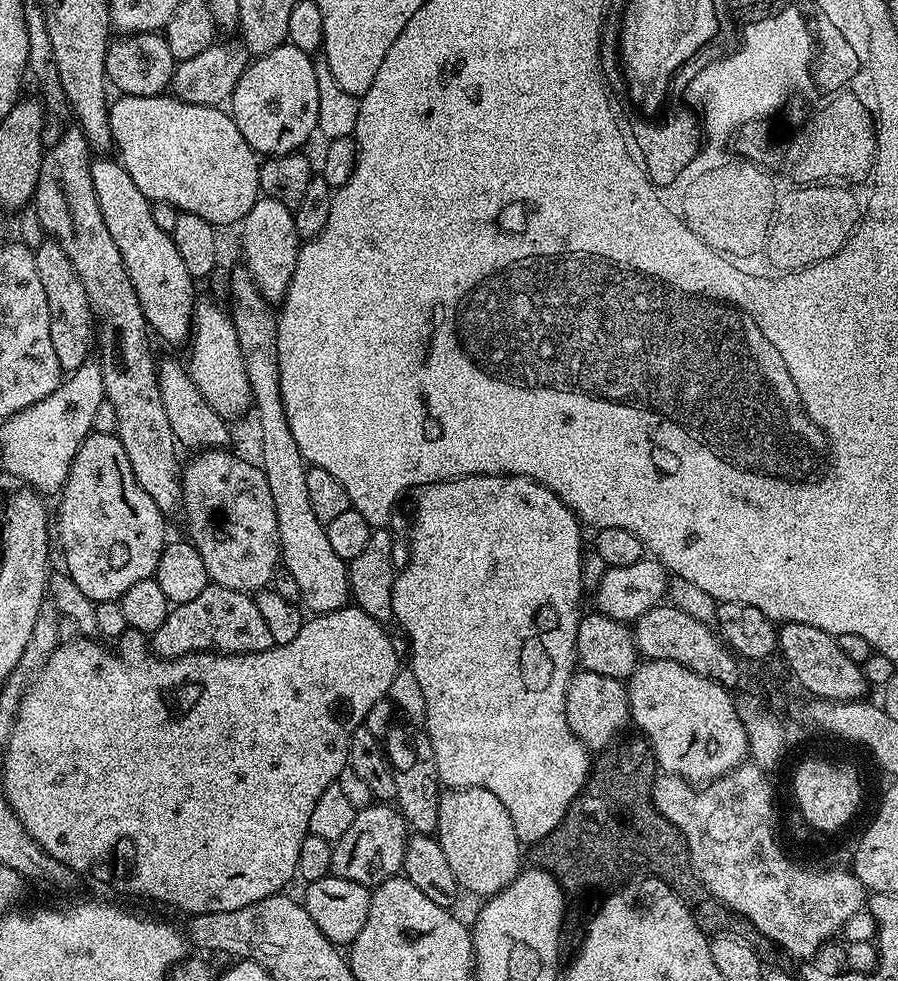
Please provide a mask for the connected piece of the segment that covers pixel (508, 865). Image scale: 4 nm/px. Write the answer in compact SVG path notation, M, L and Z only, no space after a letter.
M453 788L445 791L438 806L438 826L434 837L465 893L473 892L479 898L495 896L510 882L514 882L522 870L522 845L516 837L514 822L506 806L502 806L502 802L498 802L490 790Z

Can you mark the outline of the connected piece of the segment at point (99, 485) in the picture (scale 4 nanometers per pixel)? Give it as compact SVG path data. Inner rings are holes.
M93 431L91 436L87 436L82 442L82 446L78 450L78 454L74 458L74 462L70 466L70 474L68 481L65 482L62 491L59 493L60 509L54 512L54 532L60 535L60 548L64 551L63 567L68 573L68 577L74 582L74 586L78 586L78 590L82 590L82 594L86 594L86 598L93 602L102 600L119 601L122 594L126 594L126 590L130 590L130 586L134 586L134 582L142 582L142 578L153 578L156 574L158 566L158 558L162 554L166 537L164 537L164 520L165 513L158 510L158 506L154 506L154 498L150 498L150 494L146 494L146 490L142 490L142 486L138 486L138 482L134 478L134 470L130 470L130 458L126 458L126 450L122 446L120 437L110 432Z

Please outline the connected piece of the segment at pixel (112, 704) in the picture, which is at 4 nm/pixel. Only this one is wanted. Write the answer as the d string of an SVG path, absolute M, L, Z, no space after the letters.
M345 606L333 612L313 615L308 619L301 623L300 632L288 644L278 644L261 652L251 652L250 654L191 652L188 656L176 656L172 660L165 660L164 657L157 656L150 651L150 644L145 633L131 630L123 632L120 639L115 641L116 652L111 652L108 649L111 647L107 643L96 638L68 638L57 644L46 658L46 662L36 672L35 678L32 679L32 683L28 685L24 696L20 699L12 733L3 745L5 748L2 795L8 799L8 805L12 808L12 813L16 819L20 821L20 827L28 833L28 837L35 844L42 846L42 850L46 850L46 854L53 856L57 864L66 865L73 873L89 872L90 875L97 876L100 880L116 880L118 887L125 888L126 891L133 892L136 896L149 896L150 899L158 900L162 904L169 904L172 908L181 908L182 911L188 912L187 914L238 910L242 906L250 906L250 902L258 902L267 896L283 893L287 889L284 887L296 876L298 849L302 847L304 839L310 835L308 827L310 826L310 813L314 810L314 805L318 802L318 798L322 798L322 790L337 783L341 779L339 776L346 772L348 747L352 741L352 735L362 727L366 714L370 714L370 706L374 706L374 702L385 699L389 695L391 682L394 680L396 672L402 668L402 662L396 657L396 648L392 645L387 630L384 629L387 627L360 608Z

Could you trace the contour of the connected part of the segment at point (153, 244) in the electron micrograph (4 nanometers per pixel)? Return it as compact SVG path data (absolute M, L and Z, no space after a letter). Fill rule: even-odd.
M100 154L93 159L90 166L90 182L94 182L94 194L98 198L98 210L102 210L102 222L122 254L126 274L134 286L134 294L142 306L149 329L156 332L168 344L180 344L189 339L194 332L194 309L198 303L194 277L178 254L174 246L172 233L161 230L154 222L153 201L138 190L134 178L111 155Z

